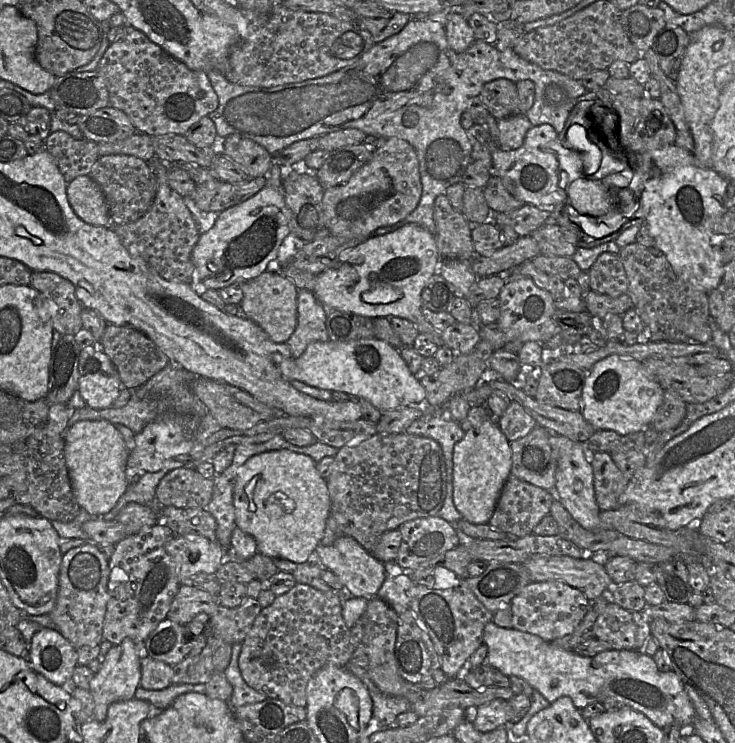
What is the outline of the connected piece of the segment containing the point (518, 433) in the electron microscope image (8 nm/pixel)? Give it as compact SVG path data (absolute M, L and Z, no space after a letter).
M512 401L498 418L497 426L506 438L513 442L528 435L538 425L519 403Z

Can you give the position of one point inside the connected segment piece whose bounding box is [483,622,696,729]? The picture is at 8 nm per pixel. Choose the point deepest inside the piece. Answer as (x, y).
(630, 678)

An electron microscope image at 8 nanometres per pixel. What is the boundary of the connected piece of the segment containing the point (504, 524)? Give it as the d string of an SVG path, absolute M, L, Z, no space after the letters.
M507 479L488 525L496 530L524 537L550 513L551 492L518 479Z

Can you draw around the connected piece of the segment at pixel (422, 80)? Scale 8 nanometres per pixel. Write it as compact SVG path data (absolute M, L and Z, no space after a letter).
M411 19L397 34L375 43L353 64L320 78L266 88L233 83L214 70L208 70L207 76L218 97L217 108L208 115L215 124L217 136L224 139L232 134L240 135L258 143L272 156L294 142L347 128L360 129L366 135L384 139L396 137L409 142L418 157L422 194L416 209L402 220L403 226L418 224L433 235L436 233L436 197L445 194L450 186L462 183L466 169L473 162L473 147L467 130L462 127L461 117L470 100L480 95L486 83L497 79L508 79L514 83L532 81L535 85L534 103L525 115L532 126L550 124L557 133L563 130L578 99L588 92L580 80L545 70L520 57L513 48L500 51L494 45L476 39L466 51L457 53L448 45L444 26L431 20L417 19Z

